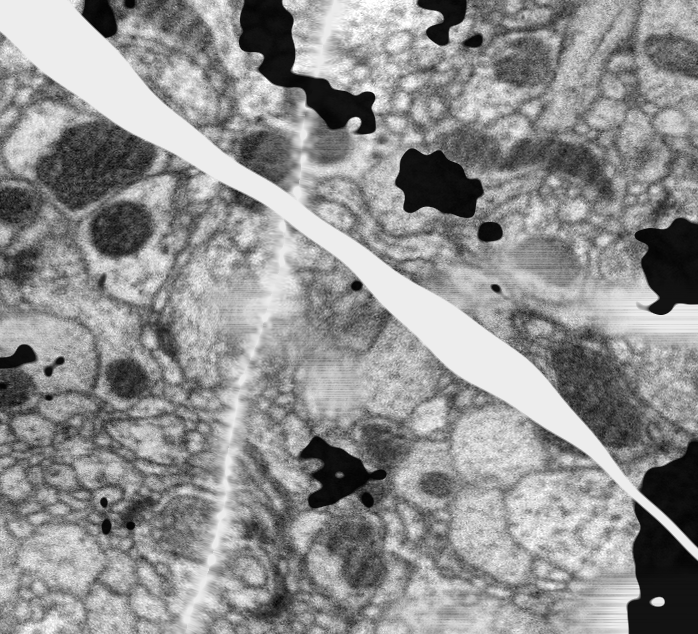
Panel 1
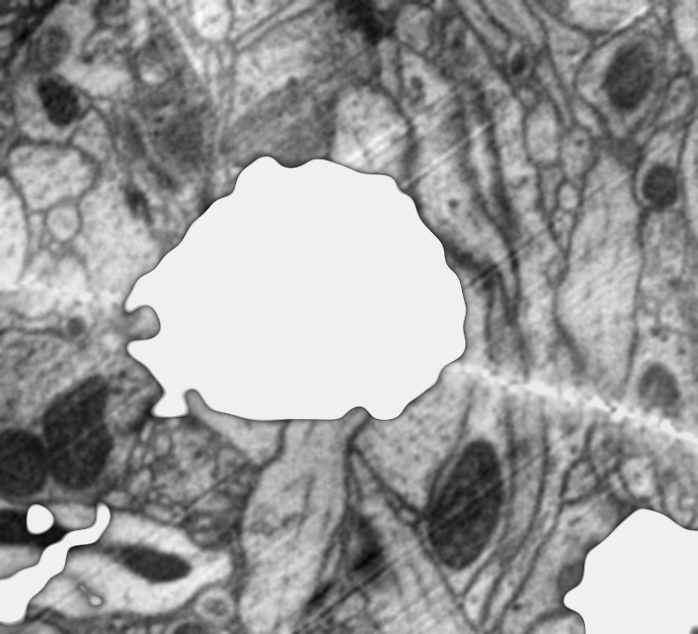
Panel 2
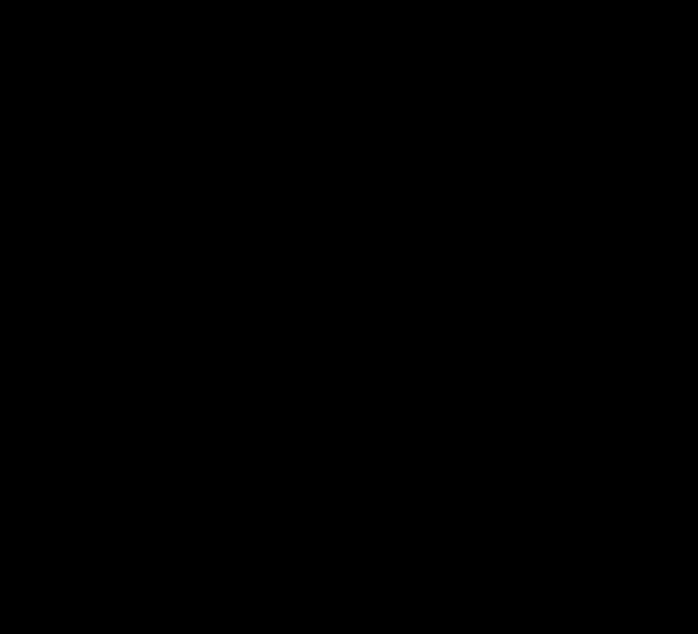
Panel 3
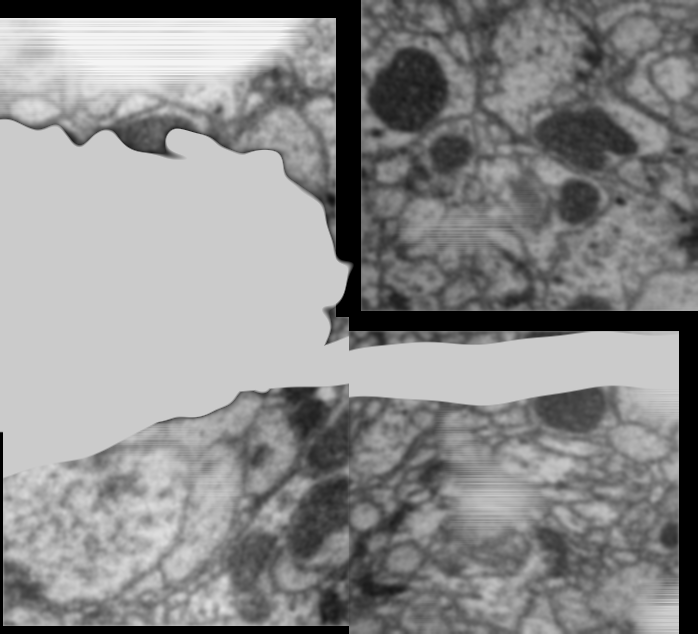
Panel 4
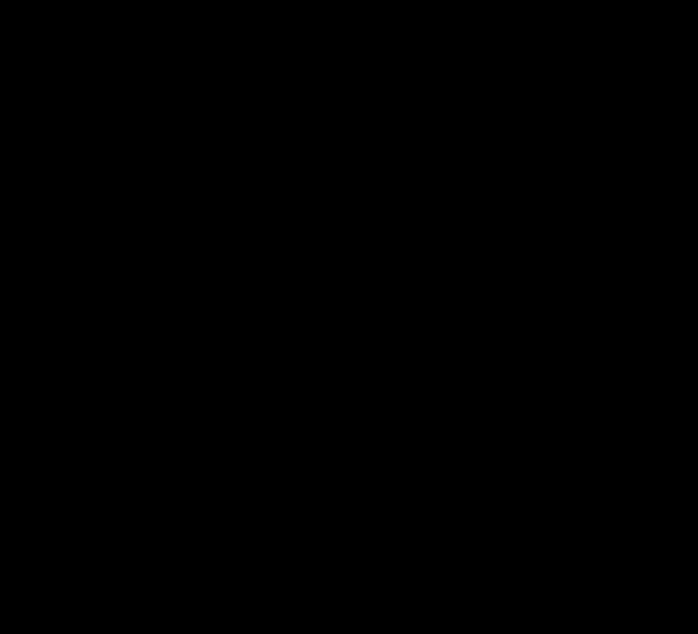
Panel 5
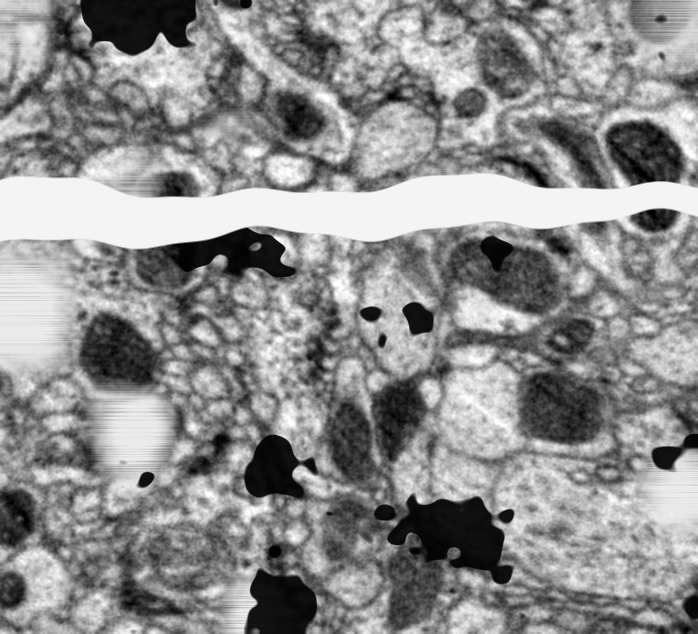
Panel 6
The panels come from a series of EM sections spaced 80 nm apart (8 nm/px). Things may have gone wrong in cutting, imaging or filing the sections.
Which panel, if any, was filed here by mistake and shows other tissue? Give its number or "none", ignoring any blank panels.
2

